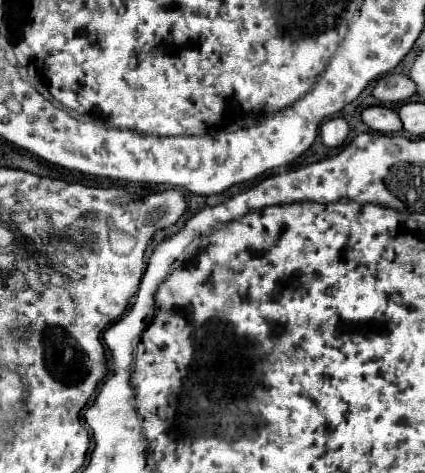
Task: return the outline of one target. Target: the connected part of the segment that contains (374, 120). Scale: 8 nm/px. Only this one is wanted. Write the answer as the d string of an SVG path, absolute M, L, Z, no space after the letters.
M381 105L367 107L361 113L361 119L363 119L365 125L369 125L373 131L379 131L379 133L397 133L397 131L403 129L397 113L393 109L381 107Z

